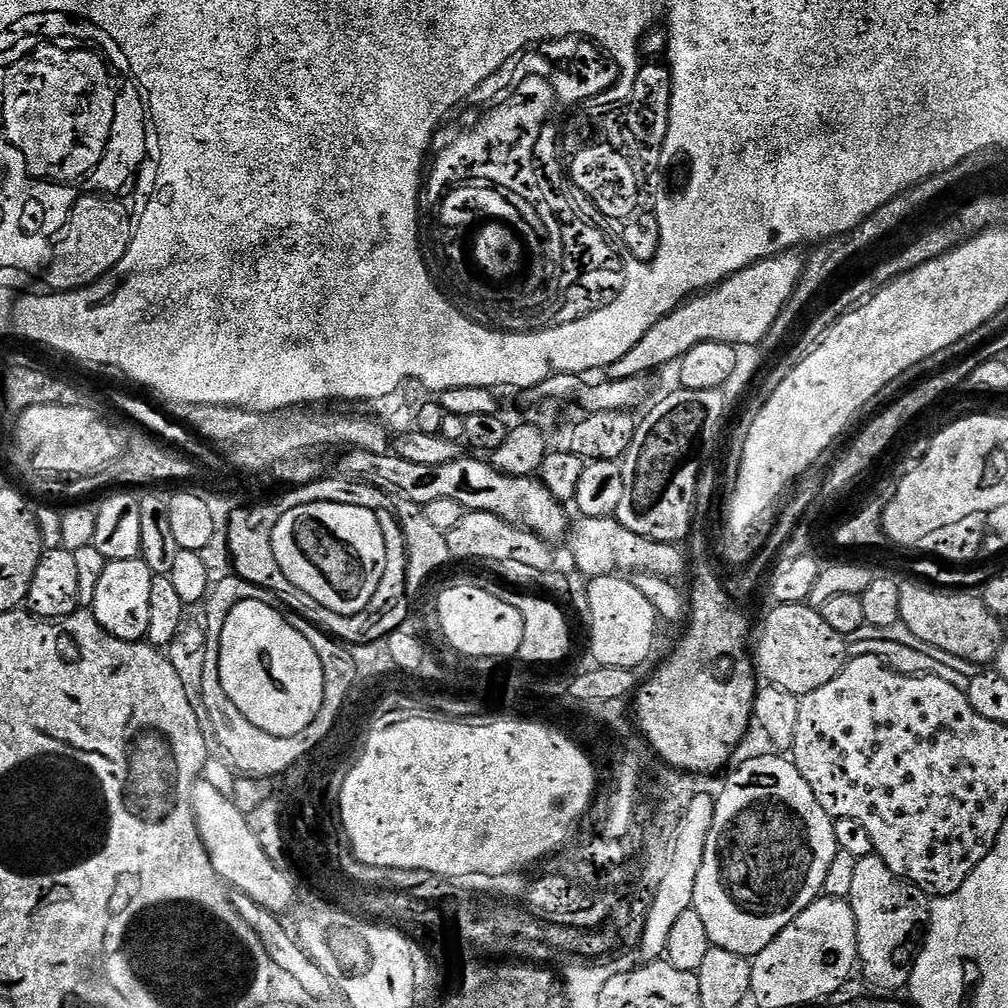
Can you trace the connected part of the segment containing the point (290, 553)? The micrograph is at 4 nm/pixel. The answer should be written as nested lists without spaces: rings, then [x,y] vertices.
[[[310,504],[286,510],[272,531],[272,559],[298,590],[310,594],[314,602],[334,610],[336,616],[353,616],[358,610],[366,610],[366,602],[374,598],[378,582],[382,582],[382,570],[386,566],[386,542],[382,520],[375,511],[358,505]]]

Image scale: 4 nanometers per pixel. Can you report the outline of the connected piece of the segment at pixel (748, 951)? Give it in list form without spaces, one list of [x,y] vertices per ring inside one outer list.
[[[772,755],[776,756],[756,756],[753,760],[746,761],[737,772],[729,774],[728,781],[725,782],[720,796],[718,792],[715,797],[714,818],[710,822],[710,830],[704,843],[701,869],[698,870],[697,881],[694,882],[693,890],[692,907],[695,908],[698,918],[702,918],[702,923],[706,926],[709,945],[722,950],[730,950],[734,954],[749,958],[755,958],[759,952],[766,950],[766,946],[770,946],[770,942],[774,942],[774,938],[778,933],[786,926],[790,926],[790,922],[794,922],[794,918],[798,918],[798,914],[802,914],[802,910],[806,910],[811,906],[823,893],[826,870],[830,870],[830,862],[834,862],[838,851],[836,839],[834,838],[833,817],[828,816],[826,810],[822,810],[818,798],[814,798],[814,794],[806,782],[806,778],[802,778],[802,774],[796,769],[791,759],[784,757],[783,760],[780,757],[783,755]]]

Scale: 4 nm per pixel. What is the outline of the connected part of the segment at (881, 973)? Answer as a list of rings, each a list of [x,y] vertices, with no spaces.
[[[873,854],[857,860],[847,902],[854,914],[856,955],[862,968],[864,964],[865,978],[880,994],[896,994],[899,988],[907,989],[922,934],[928,931],[929,897],[907,880],[899,880],[890,866]]]

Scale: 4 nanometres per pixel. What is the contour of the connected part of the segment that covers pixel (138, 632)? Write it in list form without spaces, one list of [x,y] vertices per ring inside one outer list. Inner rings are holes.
[[[109,560],[105,563],[98,588],[94,590],[94,602],[90,609],[99,622],[114,638],[143,641],[150,624],[150,586],[154,573],[146,562],[134,560]]]

